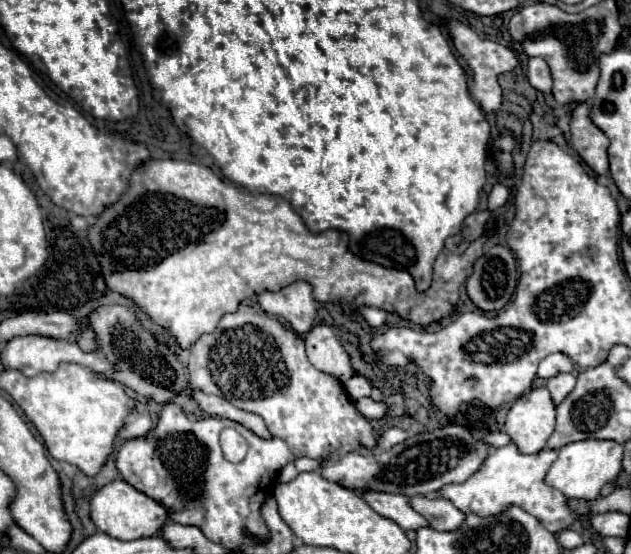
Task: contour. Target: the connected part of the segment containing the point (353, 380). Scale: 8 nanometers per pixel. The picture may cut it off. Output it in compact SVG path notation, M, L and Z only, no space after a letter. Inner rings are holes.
M357 374L351 376L347 382L343 382L343 386L345 386L347 394L349 394L353 400L371 394L371 384L369 384L369 380L363 378L363 376L357 376Z

